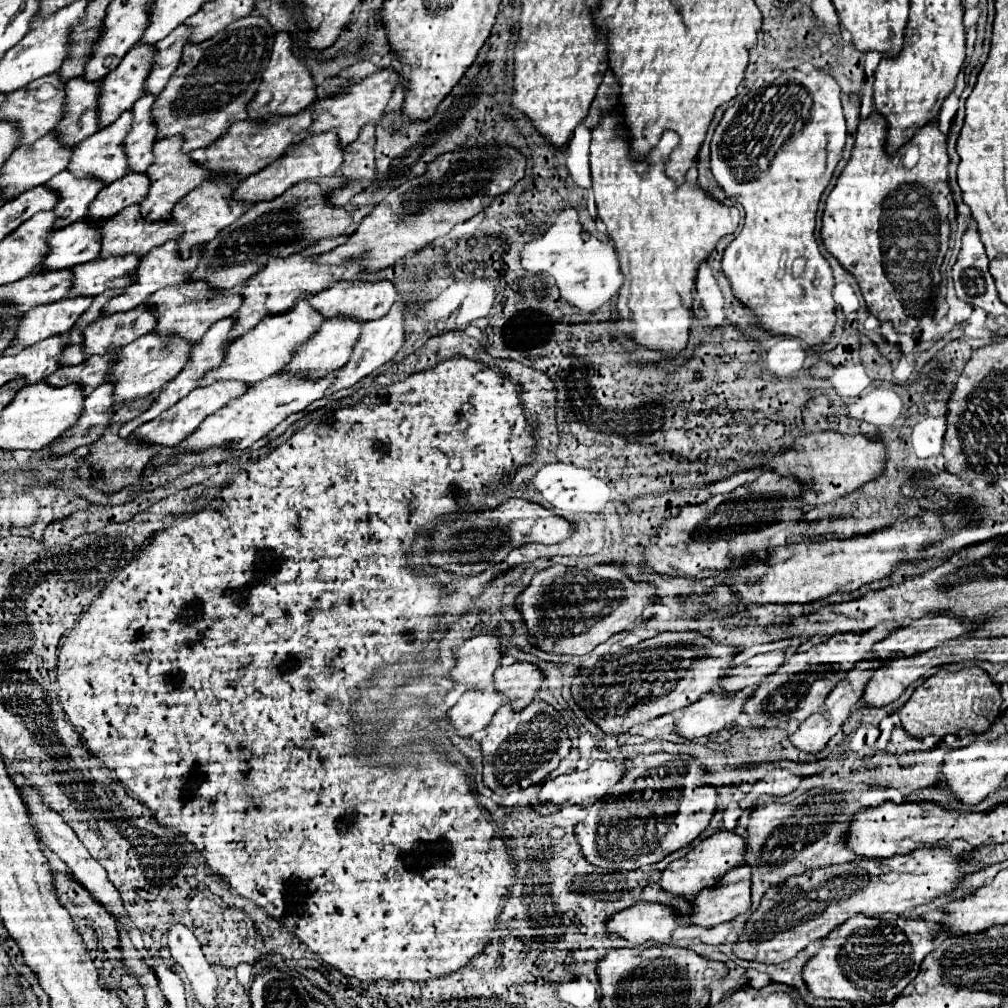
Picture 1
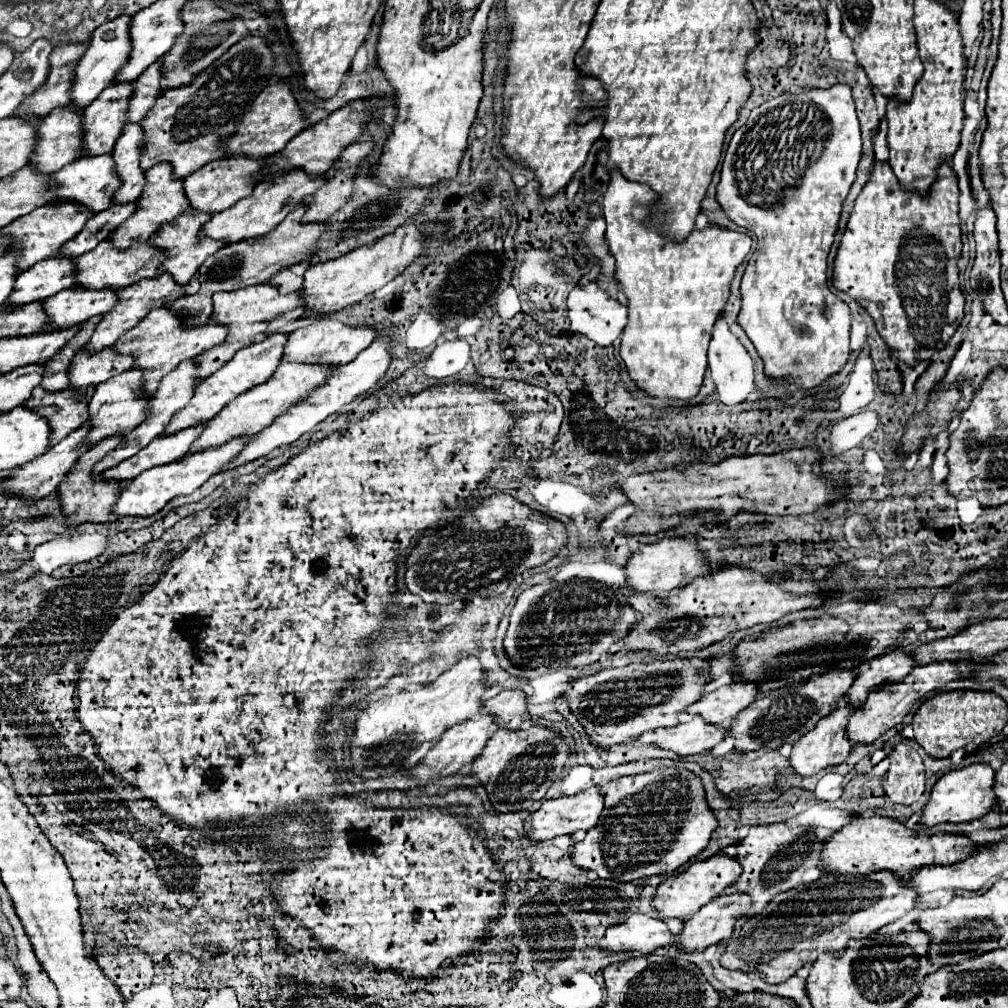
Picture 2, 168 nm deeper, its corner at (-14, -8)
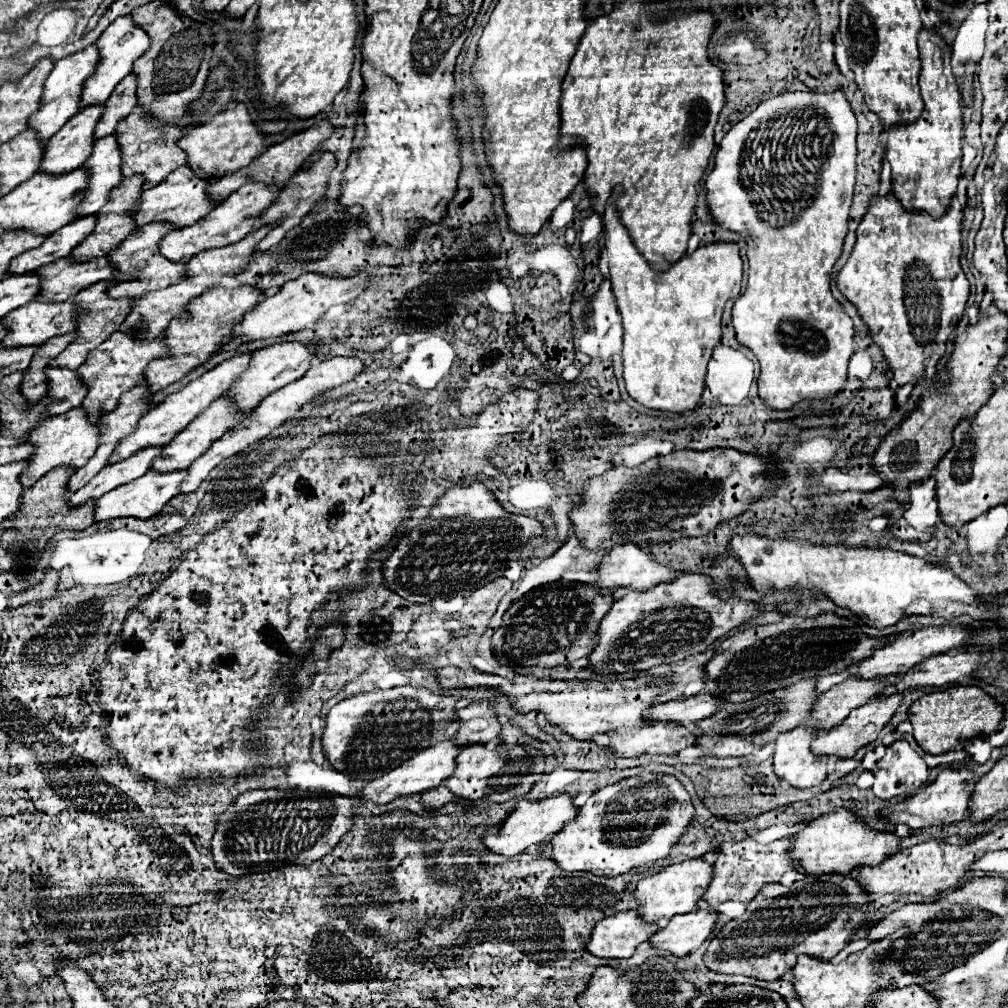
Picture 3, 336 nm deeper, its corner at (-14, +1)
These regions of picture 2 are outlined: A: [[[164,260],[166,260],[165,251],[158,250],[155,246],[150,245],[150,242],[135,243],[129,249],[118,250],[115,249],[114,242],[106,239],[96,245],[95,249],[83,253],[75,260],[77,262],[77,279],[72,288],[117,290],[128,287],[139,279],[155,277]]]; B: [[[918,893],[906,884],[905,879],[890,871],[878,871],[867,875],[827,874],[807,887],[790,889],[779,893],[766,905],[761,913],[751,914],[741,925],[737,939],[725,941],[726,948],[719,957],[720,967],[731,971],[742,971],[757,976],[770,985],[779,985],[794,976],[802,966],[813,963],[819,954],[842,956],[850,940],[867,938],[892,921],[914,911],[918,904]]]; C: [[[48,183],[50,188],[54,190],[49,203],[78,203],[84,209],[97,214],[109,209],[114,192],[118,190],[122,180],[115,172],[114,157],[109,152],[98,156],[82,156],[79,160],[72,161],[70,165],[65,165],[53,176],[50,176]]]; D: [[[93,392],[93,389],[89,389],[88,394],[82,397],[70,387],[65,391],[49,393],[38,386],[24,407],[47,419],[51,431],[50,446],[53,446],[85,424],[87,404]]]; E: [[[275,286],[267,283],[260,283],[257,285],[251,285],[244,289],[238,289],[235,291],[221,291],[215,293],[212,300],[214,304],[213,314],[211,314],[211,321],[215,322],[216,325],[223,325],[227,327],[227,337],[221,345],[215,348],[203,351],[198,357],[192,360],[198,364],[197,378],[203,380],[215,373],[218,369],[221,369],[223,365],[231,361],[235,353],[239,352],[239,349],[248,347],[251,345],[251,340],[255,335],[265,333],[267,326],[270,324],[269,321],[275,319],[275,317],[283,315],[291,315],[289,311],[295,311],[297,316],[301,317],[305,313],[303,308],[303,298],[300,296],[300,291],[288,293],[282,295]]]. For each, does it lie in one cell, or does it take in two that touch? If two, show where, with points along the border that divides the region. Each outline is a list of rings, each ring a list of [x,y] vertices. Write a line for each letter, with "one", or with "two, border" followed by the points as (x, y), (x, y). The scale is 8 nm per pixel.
A: one
B: one
C: one
D: one
E: one

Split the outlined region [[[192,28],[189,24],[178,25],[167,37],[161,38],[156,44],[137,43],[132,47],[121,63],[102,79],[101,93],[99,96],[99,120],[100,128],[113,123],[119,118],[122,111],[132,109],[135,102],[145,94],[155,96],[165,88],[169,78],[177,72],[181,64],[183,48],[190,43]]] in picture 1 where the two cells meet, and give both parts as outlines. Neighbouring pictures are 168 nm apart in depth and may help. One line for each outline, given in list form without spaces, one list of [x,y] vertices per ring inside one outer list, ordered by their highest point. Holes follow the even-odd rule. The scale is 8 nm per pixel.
[[[182,24],[178,25],[167,37],[157,41],[155,66],[145,83],[146,94],[157,96],[165,88],[169,78],[173,77],[181,64],[183,48],[190,43],[191,34],[191,25]]]
[[[139,42],[137,46],[132,47],[126,53],[126,57],[121,60],[121,63],[115,69],[112,69],[111,72],[105,75],[105,78],[102,79],[101,93],[98,101],[100,128],[112,124],[115,119],[119,118],[122,111],[132,109],[135,102],[146,94],[145,83],[151,71],[153,71],[155,58],[155,44]]]

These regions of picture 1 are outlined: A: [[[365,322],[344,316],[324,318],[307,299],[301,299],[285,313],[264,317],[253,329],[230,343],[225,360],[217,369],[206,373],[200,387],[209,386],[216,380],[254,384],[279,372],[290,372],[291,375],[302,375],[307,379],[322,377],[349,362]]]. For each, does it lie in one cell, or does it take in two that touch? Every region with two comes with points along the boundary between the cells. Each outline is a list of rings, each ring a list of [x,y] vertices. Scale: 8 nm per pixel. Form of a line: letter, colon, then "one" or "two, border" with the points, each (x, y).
A: two, border (326, 318), (320, 328), (293, 352), (289, 362), (282, 371)

